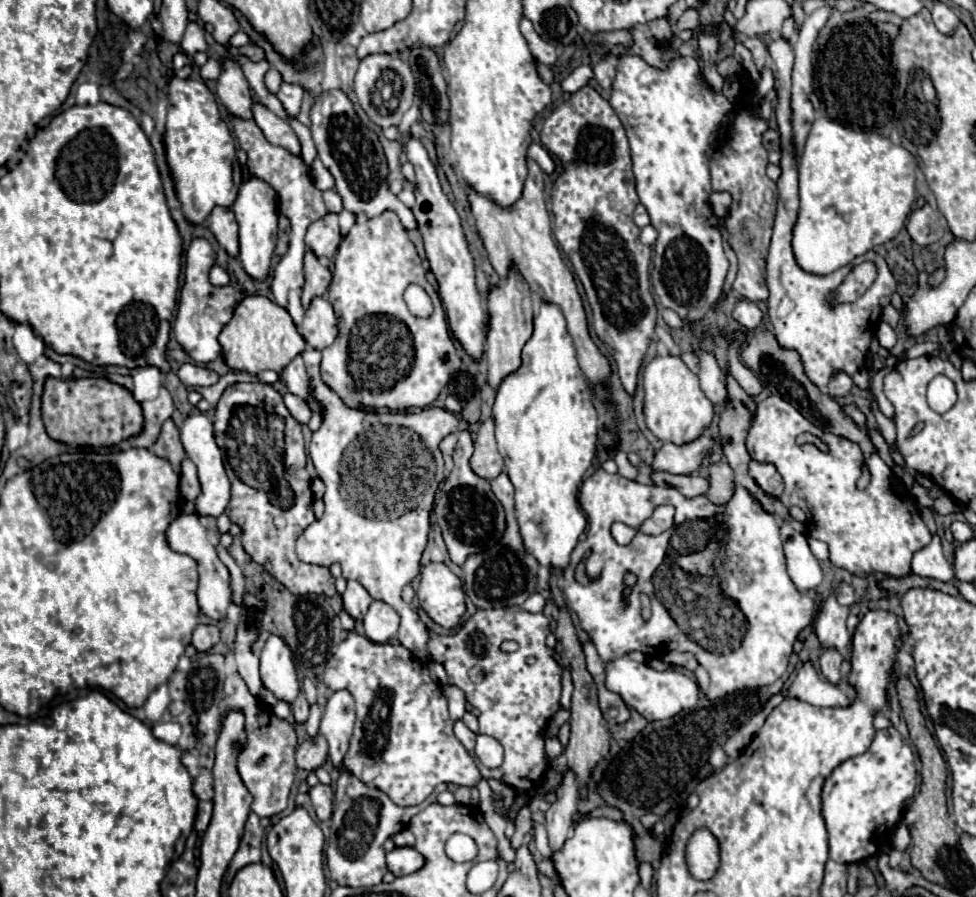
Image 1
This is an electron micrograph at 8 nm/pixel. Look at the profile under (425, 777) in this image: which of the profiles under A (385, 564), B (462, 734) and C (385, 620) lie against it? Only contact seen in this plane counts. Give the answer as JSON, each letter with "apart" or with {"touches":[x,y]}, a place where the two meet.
{"A":{"touches":[411,652]},"B":{"touches":[460,741]},"C":{"touches":[377,642]}}

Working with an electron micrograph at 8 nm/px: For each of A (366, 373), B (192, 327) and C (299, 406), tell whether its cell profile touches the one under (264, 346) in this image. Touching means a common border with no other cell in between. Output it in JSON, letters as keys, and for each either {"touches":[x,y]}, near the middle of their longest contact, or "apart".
{"A":"apart","B":{"touches":[224,326]},"C":"apart"}

